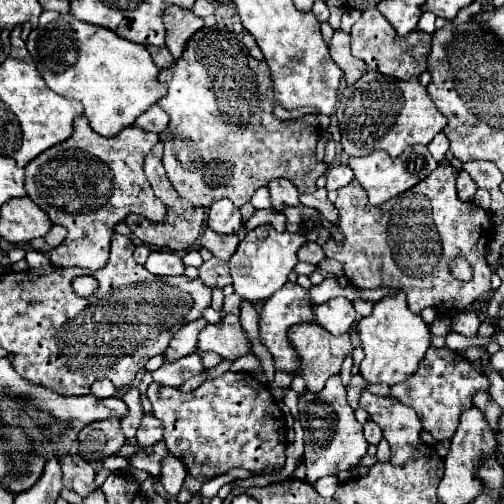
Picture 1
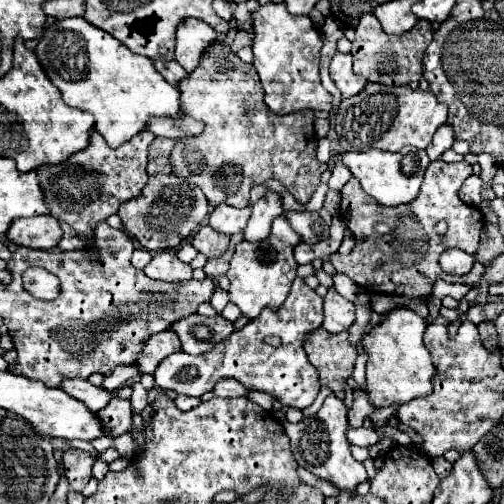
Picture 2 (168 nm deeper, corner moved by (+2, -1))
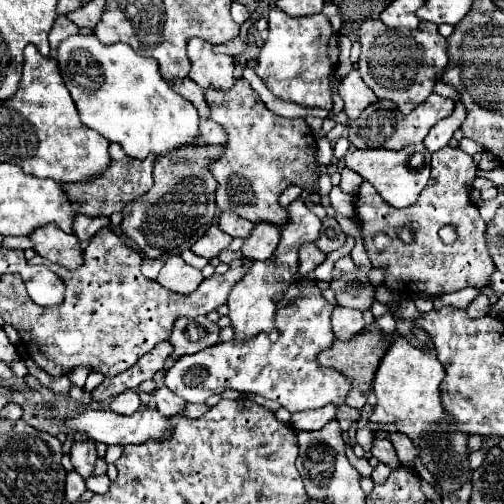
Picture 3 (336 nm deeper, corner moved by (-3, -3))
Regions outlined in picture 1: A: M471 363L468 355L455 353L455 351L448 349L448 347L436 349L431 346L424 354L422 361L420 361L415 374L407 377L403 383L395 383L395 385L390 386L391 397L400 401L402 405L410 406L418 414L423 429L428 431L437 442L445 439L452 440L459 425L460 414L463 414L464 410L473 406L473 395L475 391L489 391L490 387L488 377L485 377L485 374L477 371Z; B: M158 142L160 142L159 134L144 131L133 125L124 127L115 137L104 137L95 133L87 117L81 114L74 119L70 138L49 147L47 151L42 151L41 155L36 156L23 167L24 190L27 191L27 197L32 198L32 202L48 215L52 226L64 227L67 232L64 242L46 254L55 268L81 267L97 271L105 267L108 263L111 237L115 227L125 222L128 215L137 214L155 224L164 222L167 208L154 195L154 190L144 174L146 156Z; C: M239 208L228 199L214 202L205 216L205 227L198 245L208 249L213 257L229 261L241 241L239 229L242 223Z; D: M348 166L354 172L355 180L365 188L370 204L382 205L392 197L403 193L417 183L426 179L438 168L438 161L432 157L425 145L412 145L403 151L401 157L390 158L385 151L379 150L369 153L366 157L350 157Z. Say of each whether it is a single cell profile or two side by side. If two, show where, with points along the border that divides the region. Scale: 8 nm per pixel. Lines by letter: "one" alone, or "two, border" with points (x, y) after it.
A: one
B: one
C: two, border (205, 227), (209, 227), (216, 232), (235, 232), (238, 234)
D: one

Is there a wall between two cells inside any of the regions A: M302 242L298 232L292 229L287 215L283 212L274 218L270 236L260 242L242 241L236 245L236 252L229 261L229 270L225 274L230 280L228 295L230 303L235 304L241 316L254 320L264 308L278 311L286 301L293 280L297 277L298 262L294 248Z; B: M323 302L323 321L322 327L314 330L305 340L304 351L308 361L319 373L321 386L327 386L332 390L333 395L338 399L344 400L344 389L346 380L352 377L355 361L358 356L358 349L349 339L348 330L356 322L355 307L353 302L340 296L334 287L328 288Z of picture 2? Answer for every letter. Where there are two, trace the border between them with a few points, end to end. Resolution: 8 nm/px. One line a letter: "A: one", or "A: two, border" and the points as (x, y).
A: one
B: two, border (320, 327), (333, 333), (347, 331)

